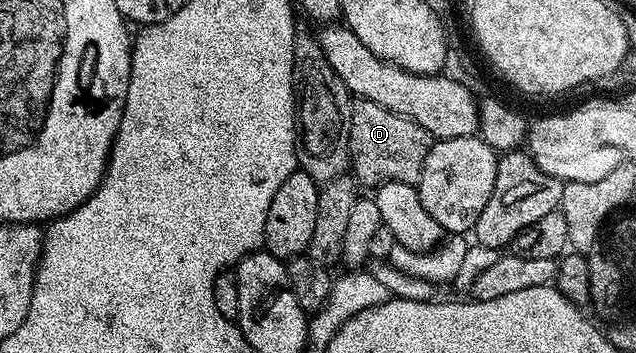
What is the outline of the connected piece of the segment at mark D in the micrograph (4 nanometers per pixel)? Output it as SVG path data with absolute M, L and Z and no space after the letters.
M360 100L353 102L353 110L349 114L349 165L352 177L362 187L376 188L384 182L416 186L430 145L431 135L409 118L387 108L379 108L379 104Z

